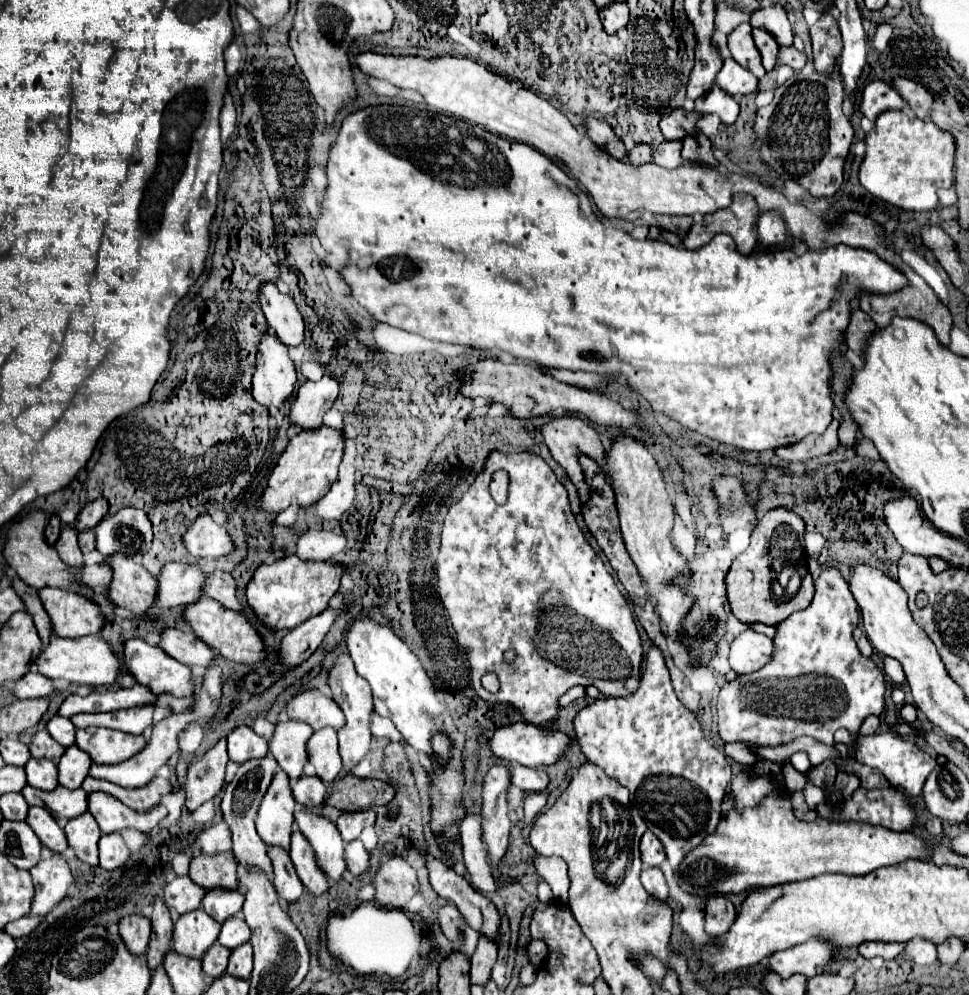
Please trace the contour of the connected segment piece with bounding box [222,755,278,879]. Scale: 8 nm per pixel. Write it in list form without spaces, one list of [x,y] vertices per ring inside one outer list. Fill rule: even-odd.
[[[266,755],[264,759],[248,759],[248,763],[242,763],[238,767],[232,783],[226,785],[226,795],[222,799],[222,815],[224,815],[224,821],[228,823],[228,827],[232,831],[234,855],[238,857],[238,861],[244,867],[260,867],[270,879],[272,879],[272,863],[266,855],[266,843],[256,833],[254,819],[256,819],[256,811],[260,807],[260,801],[262,801],[272,777],[274,777],[276,767],[278,767],[278,763],[270,755]]]

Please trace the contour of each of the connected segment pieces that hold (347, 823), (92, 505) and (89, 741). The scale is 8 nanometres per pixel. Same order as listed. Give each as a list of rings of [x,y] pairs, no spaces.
[[[370,807],[366,811],[346,811],[346,813],[340,813],[336,825],[340,829],[342,839],[348,843],[348,841],[358,839],[360,831],[364,827],[374,825],[374,819],[376,819],[376,811],[374,811],[374,807]]]
[[[94,499],[86,507],[82,507],[82,511],[78,513],[72,527],[76,527],[76,531],[92,529],[106,513],[108,513],[108,501],[106,499]]]
[[[88,727],[76,731],[76,745],[86,751],[94,763],[120,763],[144,749],[144,735],[128,735],[122,731]]]

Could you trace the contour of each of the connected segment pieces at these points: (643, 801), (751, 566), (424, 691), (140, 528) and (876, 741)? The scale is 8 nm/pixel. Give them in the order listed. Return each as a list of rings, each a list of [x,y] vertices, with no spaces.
[[[652,645],[646,655],[646,667],[638,691],[628,699],[594,699],[574,717],[574,733],[576,743],[580,745],[580,751],[586,755],[586,759],[600,765],[630,791],[632,805],[644,817],[648,831],[652,831],[662,841],[672,869],[676,869],[684,855],[716,829],[732,771],[726,757],[716,747],[712,747],[710,741],[706,741],[696,713],[686,709],[674,695],[664,655],[656,645]]]
[[[776,507],[776,509],[770,509],[760,521],[758,525],[754,527],[752,531],[752,537],[750,537],[750,545],[746,549],[744,555],[740,555],[738,559],[734,559],[728,575],[726,575],[726,589],[728,589],[728,603],[732,607],[732,613],[746,625],[750,623],[764,623],[764,625],[776,625],[780,621],[784,621],[790,613],[794,611],[800,611],[804,607],[808,607],[812,603],[812,597],[814,597],[814,583],[812,583],[812,577],[806,573],[802,577],[802,585],[798,589],[798,593],[788,601],[788,603],[776,603],[772,599],[772,593],[770,593],[770,563],[772,563],[772,557],[770,557],[770,541],[772,541],[772,535],[774,531],[780,527],[780,525],[788,525],[798,537],[802,537],[804,533],[804,521],[790,509],[786,507]]]
[[[360,617],[352,623],[346,633],[346,647],[354,661],[356,673],[372,687],[374,711],[388,717],[410,747],[434,757],[430,745],[432,735],[448,733],[448,729],[442,717],[444,707],[418,657],[398,635],[394,635],[392,629],[388,629],[388,625],[382,625],[370,617]]]
[[[124,507],[114,515],[106,515],[96,527],[96,549],[108,557],[112,553],[142,555],[152,543],[152,523],[148,515],[136,507]]]
[[[888,731],[888,733],[874,733],[874,735],[860,735],[856,739],[856,761],[862,765],[868,765],[872,769],[878,769],[894,789],[902,789],[910,797],[922,797],[924,783],[928,775],[936,767],[936,759],[918,747],[914,741],[906,741],[900,735]]]

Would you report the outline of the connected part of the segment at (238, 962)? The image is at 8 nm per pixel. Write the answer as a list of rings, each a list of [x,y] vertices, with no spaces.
[[[244,943],[244,947],[236,947],[236,951],[230,953],[228,973],[240,979],[248,979],[250,971],[252,971],[252,945]]]

